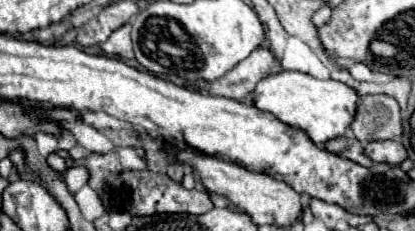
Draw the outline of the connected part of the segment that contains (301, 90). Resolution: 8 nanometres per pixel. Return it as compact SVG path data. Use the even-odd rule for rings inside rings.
M279 71L263 77L253 89L253 105L261 111L273 113L285 125L303 131L315 145L347 135L349 123L355 115L357 93L341 81L321 81L299 71Z

